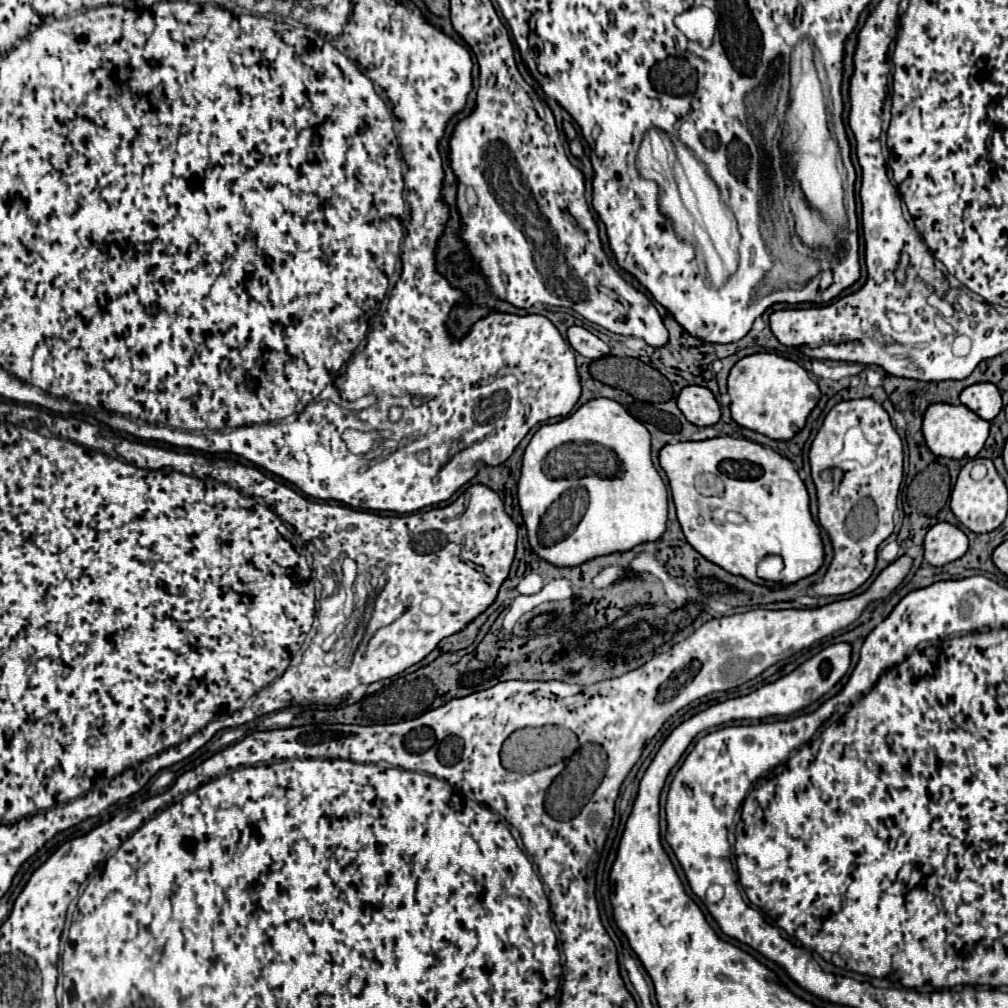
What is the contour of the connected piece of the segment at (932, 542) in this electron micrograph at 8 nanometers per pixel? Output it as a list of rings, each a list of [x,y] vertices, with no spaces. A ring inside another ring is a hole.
[[[936,523],[924,537],[924,559],[930,565],[946,565],[960,559],[968,549],[968,537],[956,525]]]

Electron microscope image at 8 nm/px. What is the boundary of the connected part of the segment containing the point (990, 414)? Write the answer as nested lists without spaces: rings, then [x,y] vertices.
[[[974,383],[960,393],[960,403],[986,421],[992,421],[1002,409],[1002,397],[994,383]]]

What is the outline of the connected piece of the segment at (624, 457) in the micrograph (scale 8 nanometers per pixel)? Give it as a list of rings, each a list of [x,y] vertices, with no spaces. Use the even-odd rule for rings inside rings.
[[[596,397],[584,403],[578,411],[564,417],[558,423],[542,425],[534,437],[530,439],[524,461],[522,461],[522,477],[518,481],[518,501],[522,509],[522,517],[528,529],[528,541],[534,553],[546,559],[552,565],[580,565],[596,555],[608,555],[614,551],[628,551],[638,543],[656,541],[666,529],[666,507],[668,507],[668,493],[666,485],[652,465],[650,459],[650,433],[636,417],[632,417],[618,401],[608,397]],[[568,441],[582,441],[582,443],[600,443],[610,447],[622,463],[618,475],[600,477],[600,475],[586,475],[586,477],[570,477],[570,479],[552,479],[542,471],[542,459],[554,451],[554,445],[562,445]],[[556,503],[556,517],[544,517],[550,505]]]

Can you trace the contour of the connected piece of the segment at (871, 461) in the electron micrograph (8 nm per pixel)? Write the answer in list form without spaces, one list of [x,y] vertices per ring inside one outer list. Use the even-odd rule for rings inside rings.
[[[874,399],[840,401],[826,415],[820,431],[816,433],[810,445],[810,467],[812,467],[816,491],[818,491],[818,521],[830,535],[834,557],[826,575],[820,581],[812,583],[810,587],[816,595],[846,595],[856,591],[870,577],[876,565],[876,549],[894,529],[892,515],[896,511],[898,489],[902,483],[902,459],[904,459],[902,439],[894,431],[888,413]],[[838,468],[842,471],[842,477],[840,477],[840,485],[836,487],[834,477]]]

